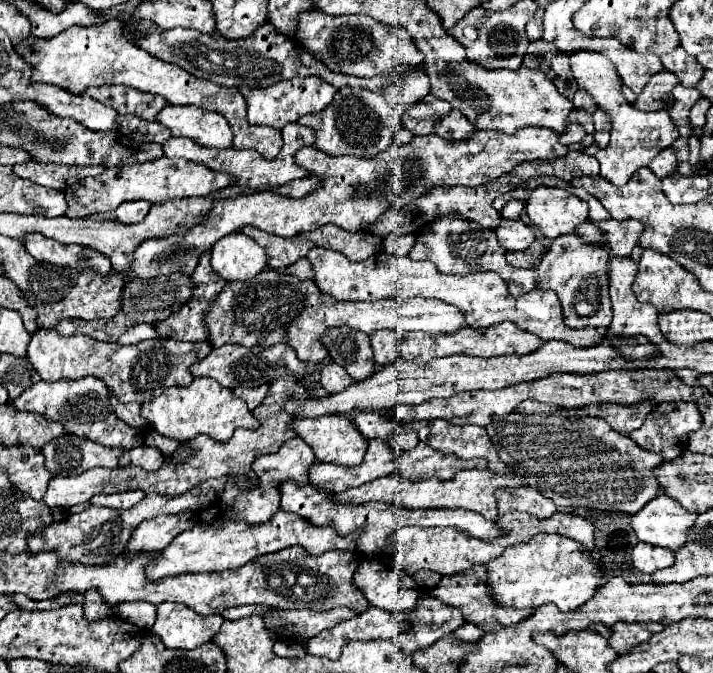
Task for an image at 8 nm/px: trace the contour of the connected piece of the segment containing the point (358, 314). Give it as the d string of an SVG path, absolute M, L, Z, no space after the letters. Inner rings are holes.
M264 270L250 282L226 282L224 290L210 300L204 326L214 348L224 344L252 348L282 342L294 348L302 362L320 364L328 356L328 350L322 346L322 334L328 328L348 326L364 334L372 334L374 330L422 330L428 334L448 334L468 324L456 306L442 300L380 298L374 302L338 302L328 294L322 294L312 280L300 280L290 274Z

